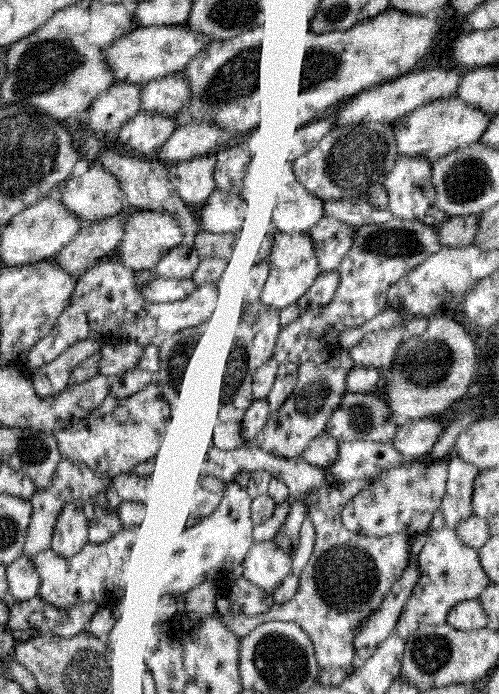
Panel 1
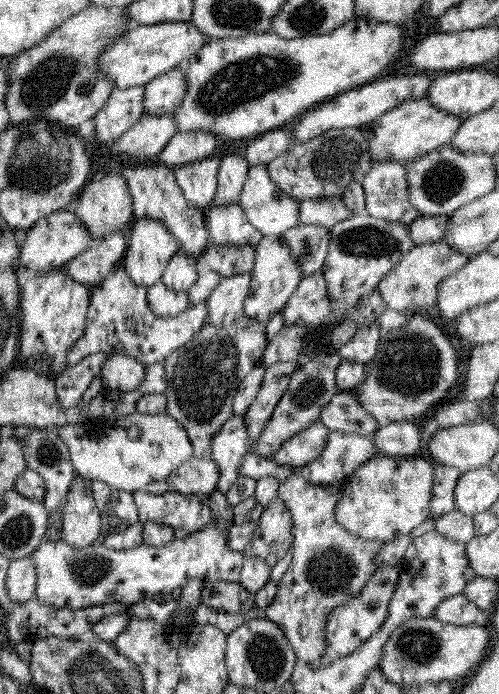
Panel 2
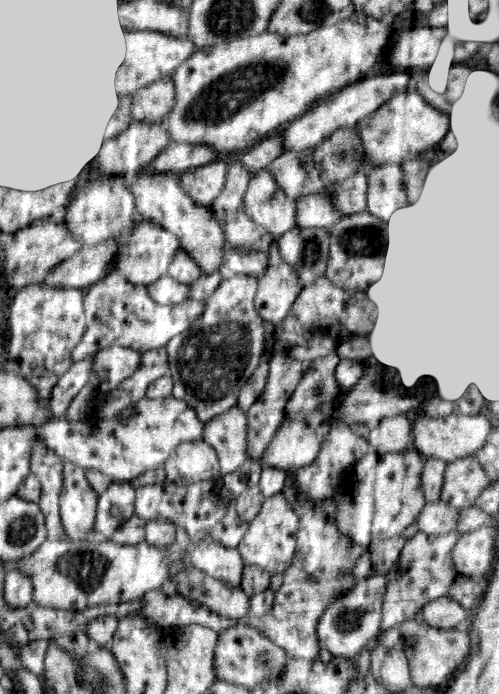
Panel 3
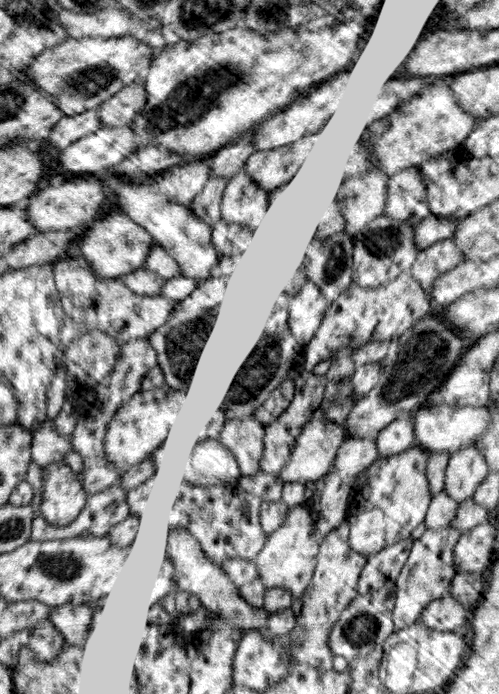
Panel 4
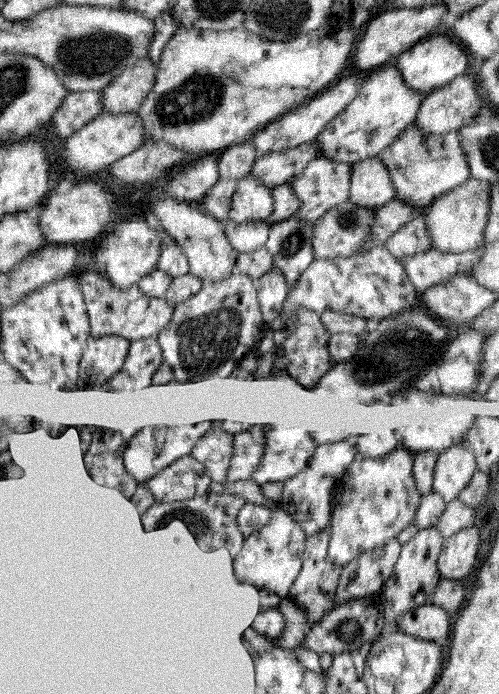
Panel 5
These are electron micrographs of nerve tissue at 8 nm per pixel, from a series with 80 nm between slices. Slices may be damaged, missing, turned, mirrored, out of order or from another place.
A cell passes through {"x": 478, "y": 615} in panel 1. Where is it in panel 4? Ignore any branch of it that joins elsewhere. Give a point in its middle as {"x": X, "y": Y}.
{"x": 445, "y": 615}

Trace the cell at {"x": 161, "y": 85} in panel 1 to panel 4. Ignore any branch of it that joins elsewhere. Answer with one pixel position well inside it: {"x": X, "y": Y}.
{"x": 119, "y": 111}

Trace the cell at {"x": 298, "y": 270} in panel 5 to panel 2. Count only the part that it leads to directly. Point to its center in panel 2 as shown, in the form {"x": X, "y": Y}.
{"x": 309, "y": 244}

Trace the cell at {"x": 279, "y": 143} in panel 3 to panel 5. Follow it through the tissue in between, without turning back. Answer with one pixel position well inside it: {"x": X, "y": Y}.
{"x": 237, "y": 163}

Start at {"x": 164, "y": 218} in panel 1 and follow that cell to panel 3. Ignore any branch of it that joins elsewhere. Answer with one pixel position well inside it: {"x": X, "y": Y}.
{"x": 147, "y": 250}

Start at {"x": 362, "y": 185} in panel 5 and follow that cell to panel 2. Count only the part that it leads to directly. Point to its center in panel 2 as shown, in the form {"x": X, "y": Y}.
{"x": 388, "y": 198}

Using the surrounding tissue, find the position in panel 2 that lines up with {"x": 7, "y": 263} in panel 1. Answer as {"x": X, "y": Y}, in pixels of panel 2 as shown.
{"x": 34, "y": 265}

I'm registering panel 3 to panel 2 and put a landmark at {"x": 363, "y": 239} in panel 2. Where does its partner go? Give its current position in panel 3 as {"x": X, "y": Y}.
{"x": 369, "y": 239}

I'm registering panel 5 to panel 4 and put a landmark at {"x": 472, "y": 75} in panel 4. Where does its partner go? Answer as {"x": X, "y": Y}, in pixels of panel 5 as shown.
{"x": 421, "y": 48}

